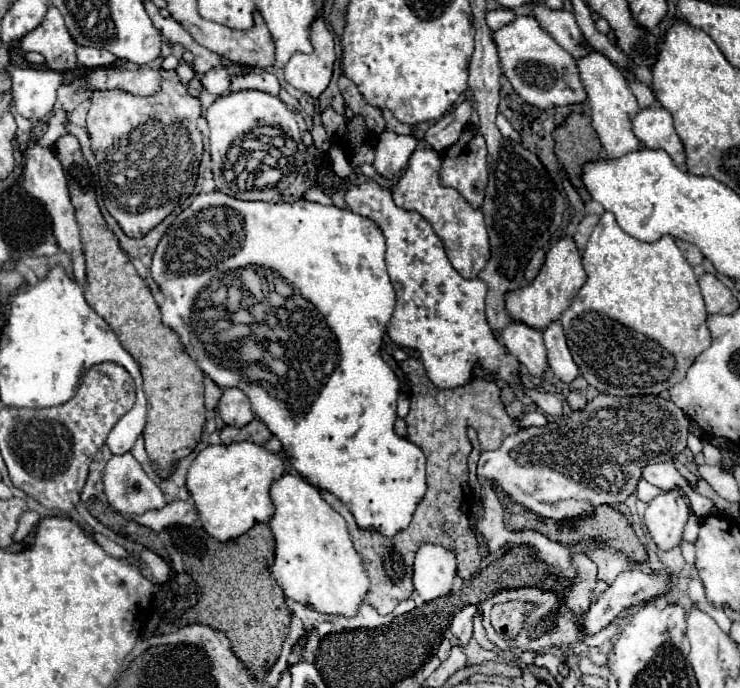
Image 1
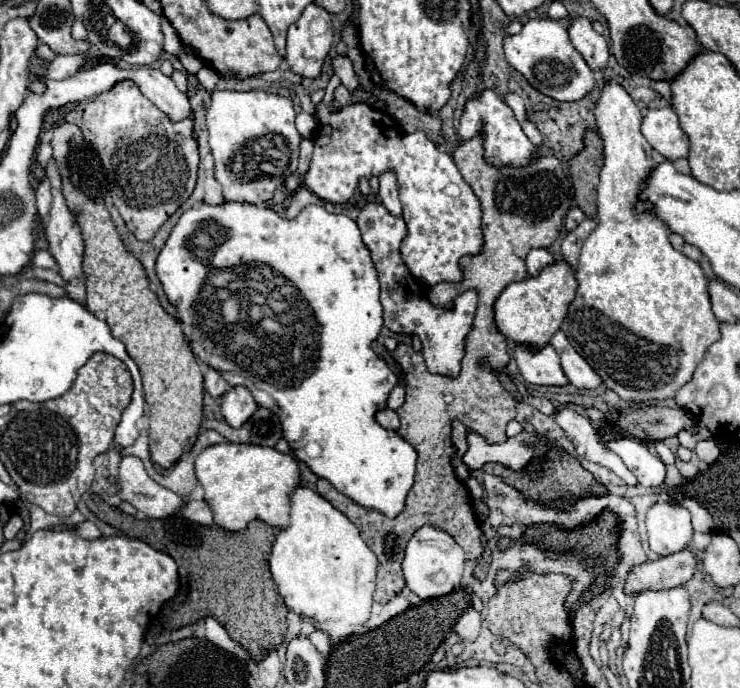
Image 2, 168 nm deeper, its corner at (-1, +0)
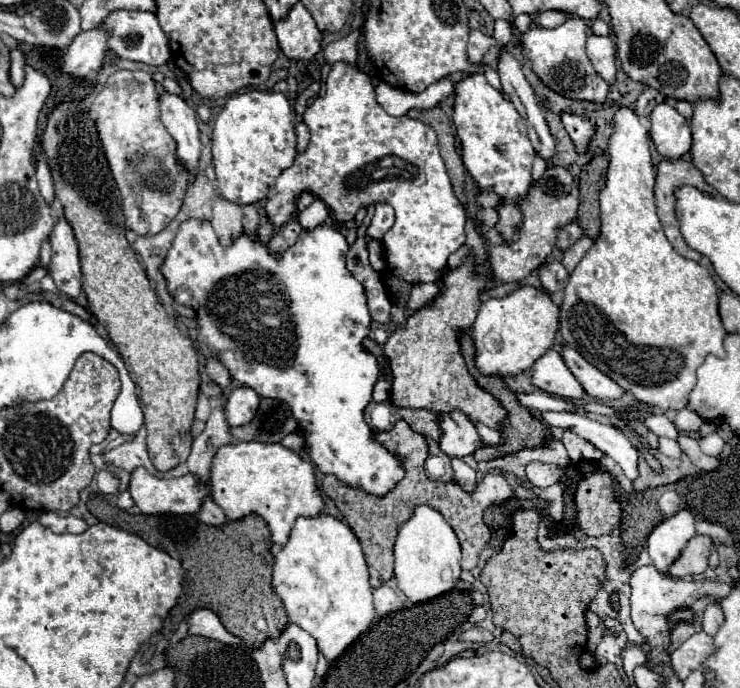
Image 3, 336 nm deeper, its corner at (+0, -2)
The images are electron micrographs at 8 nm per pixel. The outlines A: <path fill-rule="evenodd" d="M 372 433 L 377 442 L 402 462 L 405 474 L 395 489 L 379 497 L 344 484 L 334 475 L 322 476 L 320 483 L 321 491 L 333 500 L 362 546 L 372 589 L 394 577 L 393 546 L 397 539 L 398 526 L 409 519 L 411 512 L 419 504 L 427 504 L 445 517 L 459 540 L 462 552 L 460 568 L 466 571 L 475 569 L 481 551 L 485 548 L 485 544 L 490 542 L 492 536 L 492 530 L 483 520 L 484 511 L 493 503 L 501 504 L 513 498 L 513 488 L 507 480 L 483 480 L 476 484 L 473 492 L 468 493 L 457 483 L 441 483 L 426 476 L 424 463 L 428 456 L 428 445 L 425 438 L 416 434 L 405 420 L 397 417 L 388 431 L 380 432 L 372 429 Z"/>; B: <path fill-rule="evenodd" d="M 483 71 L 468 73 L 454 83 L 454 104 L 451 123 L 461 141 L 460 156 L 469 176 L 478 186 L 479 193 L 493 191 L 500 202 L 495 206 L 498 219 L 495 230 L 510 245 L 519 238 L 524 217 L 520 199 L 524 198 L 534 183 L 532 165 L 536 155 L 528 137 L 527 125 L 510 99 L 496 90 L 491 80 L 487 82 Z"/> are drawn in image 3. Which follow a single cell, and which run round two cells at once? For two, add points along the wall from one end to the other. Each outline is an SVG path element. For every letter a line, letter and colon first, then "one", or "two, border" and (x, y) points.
A: one
B: one

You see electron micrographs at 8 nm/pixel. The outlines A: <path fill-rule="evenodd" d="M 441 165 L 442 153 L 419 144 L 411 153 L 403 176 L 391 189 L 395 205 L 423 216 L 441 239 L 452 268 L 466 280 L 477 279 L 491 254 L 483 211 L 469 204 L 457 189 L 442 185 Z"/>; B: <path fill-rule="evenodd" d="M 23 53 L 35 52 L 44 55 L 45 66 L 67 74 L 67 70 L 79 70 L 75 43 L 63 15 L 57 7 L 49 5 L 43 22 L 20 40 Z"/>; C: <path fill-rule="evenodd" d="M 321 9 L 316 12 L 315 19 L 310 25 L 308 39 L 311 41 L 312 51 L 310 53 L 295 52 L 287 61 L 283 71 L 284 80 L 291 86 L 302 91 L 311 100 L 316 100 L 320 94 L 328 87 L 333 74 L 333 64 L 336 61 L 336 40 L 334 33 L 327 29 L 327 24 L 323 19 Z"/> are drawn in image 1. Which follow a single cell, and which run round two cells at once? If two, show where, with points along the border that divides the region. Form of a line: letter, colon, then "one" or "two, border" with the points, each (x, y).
A: one
B: one
C: one

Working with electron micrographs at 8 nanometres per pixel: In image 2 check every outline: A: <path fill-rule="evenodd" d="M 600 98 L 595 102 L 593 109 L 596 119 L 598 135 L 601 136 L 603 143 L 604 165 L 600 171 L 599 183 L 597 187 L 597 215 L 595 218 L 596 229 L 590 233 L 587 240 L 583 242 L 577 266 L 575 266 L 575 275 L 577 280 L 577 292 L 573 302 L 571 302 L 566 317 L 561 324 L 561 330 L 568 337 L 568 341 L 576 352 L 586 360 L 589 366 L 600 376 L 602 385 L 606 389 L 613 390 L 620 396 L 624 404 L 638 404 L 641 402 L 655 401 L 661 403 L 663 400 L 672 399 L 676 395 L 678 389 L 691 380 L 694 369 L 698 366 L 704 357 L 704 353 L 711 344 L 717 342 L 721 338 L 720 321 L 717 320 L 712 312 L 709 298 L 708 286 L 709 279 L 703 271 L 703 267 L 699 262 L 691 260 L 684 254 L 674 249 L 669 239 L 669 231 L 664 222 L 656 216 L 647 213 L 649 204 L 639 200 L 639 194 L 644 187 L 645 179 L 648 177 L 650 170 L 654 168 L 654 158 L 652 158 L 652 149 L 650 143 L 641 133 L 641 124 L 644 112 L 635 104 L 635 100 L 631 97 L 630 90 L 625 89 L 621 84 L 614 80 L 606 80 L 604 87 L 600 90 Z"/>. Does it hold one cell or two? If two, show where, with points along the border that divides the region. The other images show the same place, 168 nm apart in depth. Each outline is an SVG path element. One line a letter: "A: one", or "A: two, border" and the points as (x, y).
A: one

